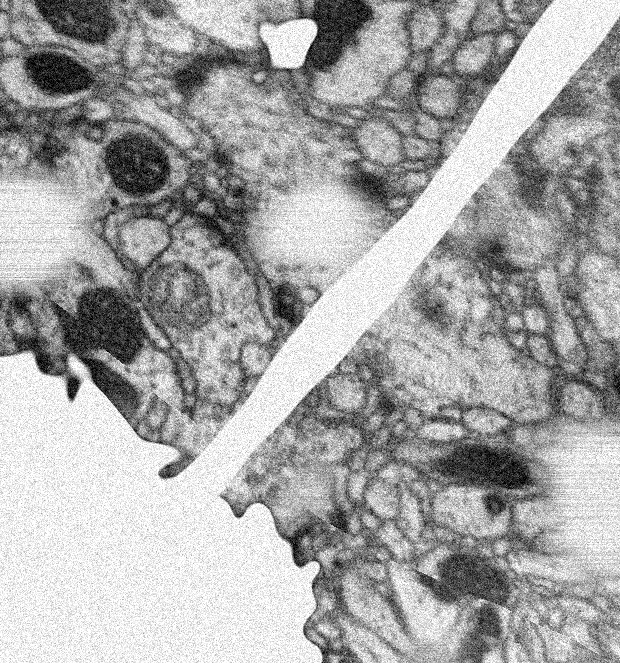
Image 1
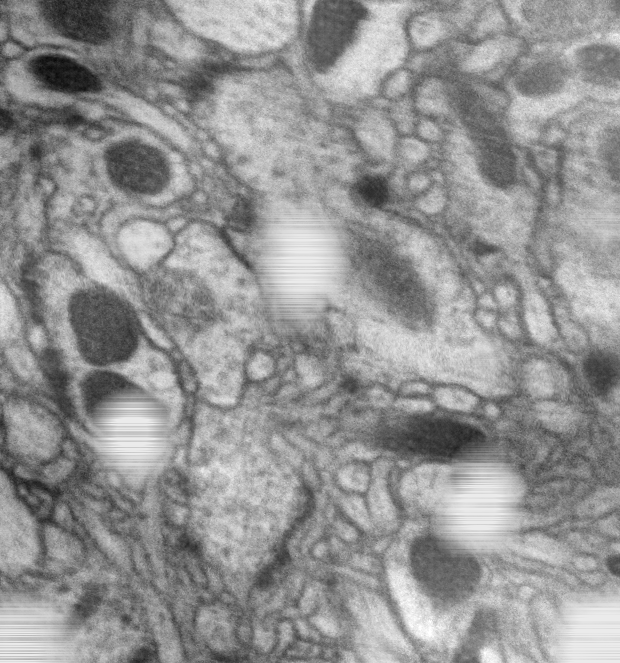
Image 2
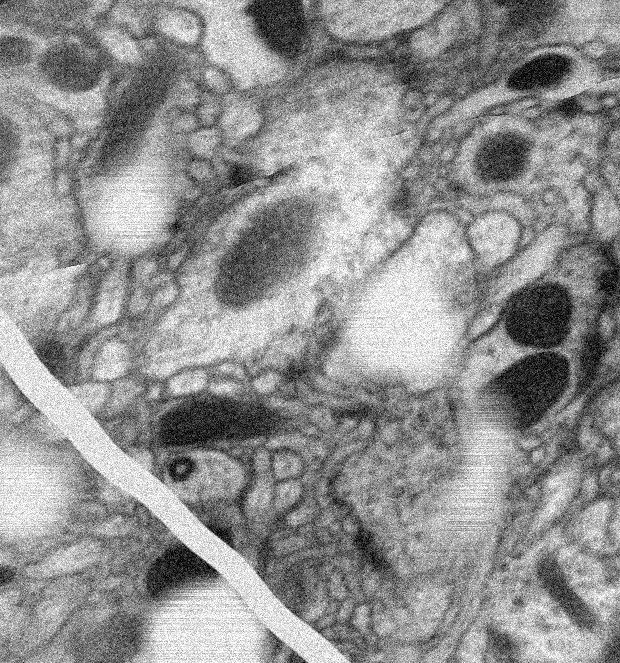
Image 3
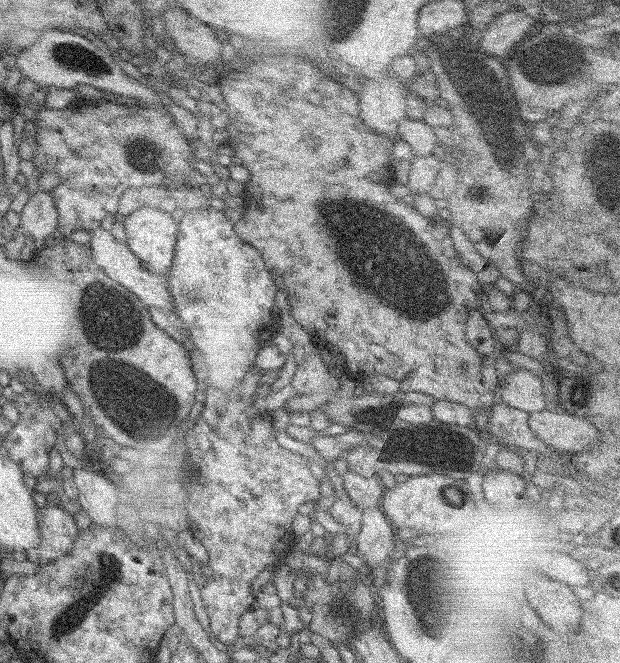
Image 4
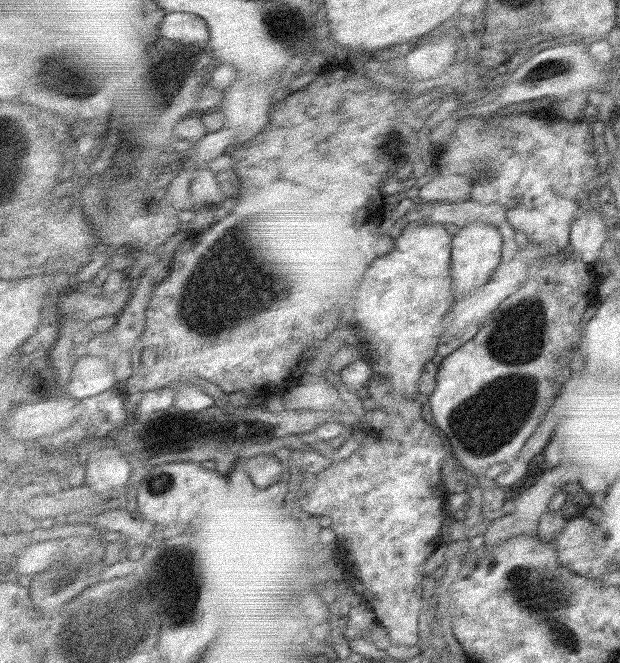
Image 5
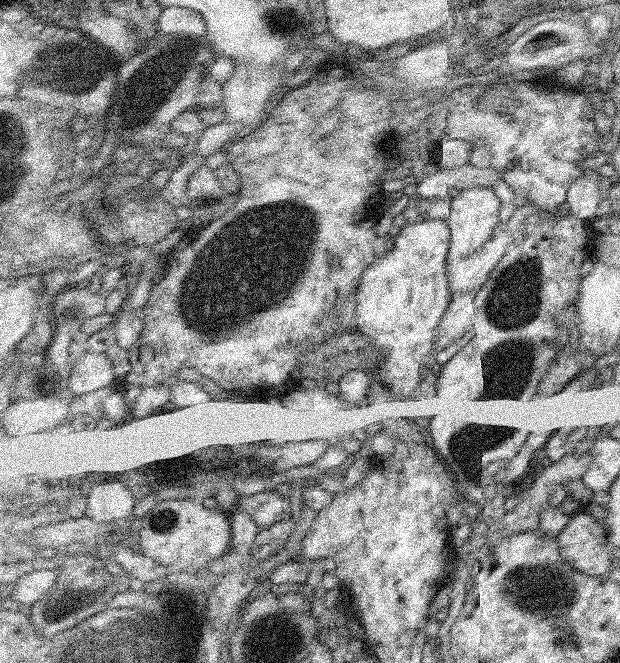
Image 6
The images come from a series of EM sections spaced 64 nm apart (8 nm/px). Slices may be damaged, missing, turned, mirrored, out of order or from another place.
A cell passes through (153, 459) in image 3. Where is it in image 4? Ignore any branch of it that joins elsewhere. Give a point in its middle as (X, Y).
(503, 490)

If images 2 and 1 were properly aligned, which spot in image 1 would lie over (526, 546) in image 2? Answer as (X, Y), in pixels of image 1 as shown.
(557, 569)

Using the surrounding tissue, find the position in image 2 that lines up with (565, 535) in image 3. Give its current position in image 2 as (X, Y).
(83, 555)

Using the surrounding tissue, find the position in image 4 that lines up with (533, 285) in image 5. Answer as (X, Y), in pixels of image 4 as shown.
(94, 272)

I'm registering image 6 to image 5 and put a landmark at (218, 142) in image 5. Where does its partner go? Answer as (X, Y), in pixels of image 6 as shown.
(216, 138)

